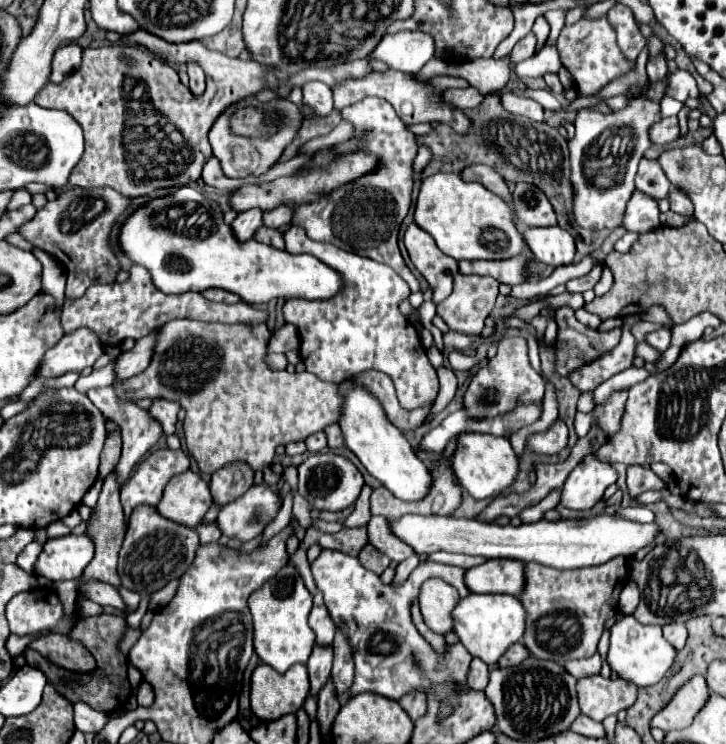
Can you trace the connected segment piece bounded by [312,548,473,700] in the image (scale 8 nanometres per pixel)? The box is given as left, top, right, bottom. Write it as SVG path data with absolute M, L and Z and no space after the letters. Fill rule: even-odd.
M324 548L312 562L312 574L316 586L324 594L324 604L328 606L334 624L344 628L354 648L356 676L350 690L352 694L374 692L390 700L400 700L400 696L404 696L406 692L416 688L426 690L430 684L466 682L466 674L473 659L467 649L461 643L448 644L445 654L438 656L424 640L424 636L416 630L410 616L412 602L418 600L420 586L428 578L442 578L460 592L460 598L470 596L470 590L464 582L466 568L424 562L416 566L404 586L394 588L382 584L378 574L364 568L358 558Z

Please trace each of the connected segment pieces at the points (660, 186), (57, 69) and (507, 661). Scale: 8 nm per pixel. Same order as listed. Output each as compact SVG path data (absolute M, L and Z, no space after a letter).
M646 156L640 160L638 174L636 174L636 188L650 194L652 198L660 200L666 198L670 192L670 182L664 176L660 164L656 160L648 160Z
M74 42L74 44L66 44L66 46L60 46L56 52L54 52L54 58L52 58L52 70L50 70L50 82L62 82L74 68L78 68L80 64L80 58L82 58L82 48Z
M518 642L518 644L514 644L514 648L510 648L510 652L506 652L506 656L502 656L502 660L498 662L500 666L518 666L518 664L522 664L522 660L526 660L530 656L530 652L528 652L528 648L522 644L522 642Z

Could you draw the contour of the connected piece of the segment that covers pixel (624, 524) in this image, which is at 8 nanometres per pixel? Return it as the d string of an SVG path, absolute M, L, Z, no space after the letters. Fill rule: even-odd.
M406 514L396 522L390 522L392 532L410 544L416 554L432 554L438 550L444 552L462 552L472 556L486 558L514 558L522 562L538 562L552 568L582 568L582 566L598 566L616 556L630 558L638 550L650 546L660 534L660 526L656 522L640 524L616 514L598 514L592 518L560 518L550 522L546 518L520 524L520 526L498 526L492 522L450 518L450 516L418 516Z

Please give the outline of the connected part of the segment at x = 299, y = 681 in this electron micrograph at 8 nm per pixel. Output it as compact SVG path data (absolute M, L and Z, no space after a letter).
M258 664L250 684L250 706L260 720L278 720L280 716L296 714L302 708L308 692L310 692L310 680L304 664L294 664L294 668L290 668L290 672L286 674L278 674L274 672L274 668L266 664Z

